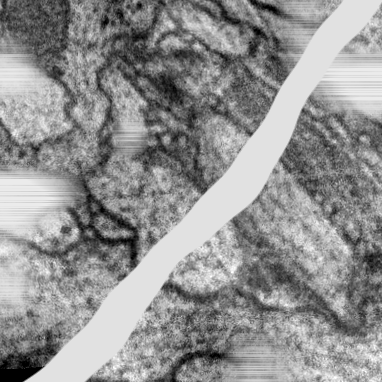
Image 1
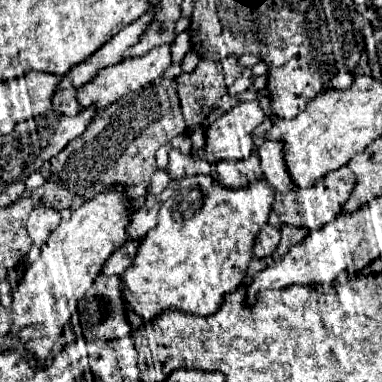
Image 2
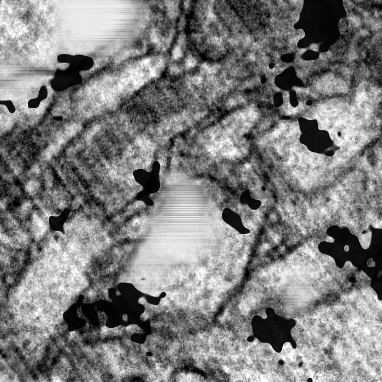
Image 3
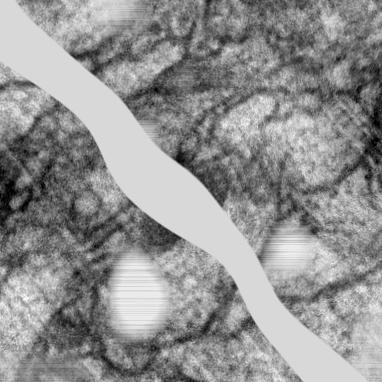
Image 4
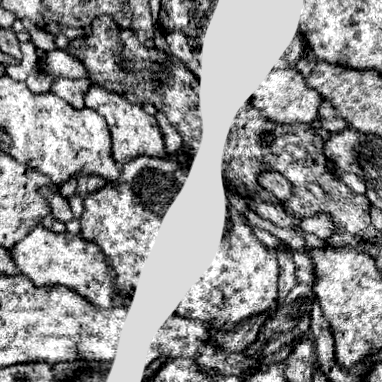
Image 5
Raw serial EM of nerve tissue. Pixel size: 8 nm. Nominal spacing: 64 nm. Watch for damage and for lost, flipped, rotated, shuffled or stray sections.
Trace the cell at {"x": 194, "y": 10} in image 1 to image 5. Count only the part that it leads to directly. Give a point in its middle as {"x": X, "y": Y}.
{"x": 278, "y": 91}

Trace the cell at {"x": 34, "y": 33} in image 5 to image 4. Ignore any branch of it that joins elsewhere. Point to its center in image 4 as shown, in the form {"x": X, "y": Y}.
{"x": 306, "y": 52}

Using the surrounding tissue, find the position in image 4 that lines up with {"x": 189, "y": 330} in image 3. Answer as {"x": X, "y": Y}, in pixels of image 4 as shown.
{"x": 178, "y": 339}

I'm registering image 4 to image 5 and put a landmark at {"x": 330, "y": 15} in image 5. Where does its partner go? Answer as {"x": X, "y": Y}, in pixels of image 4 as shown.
{"x": 84, "y": 5}

